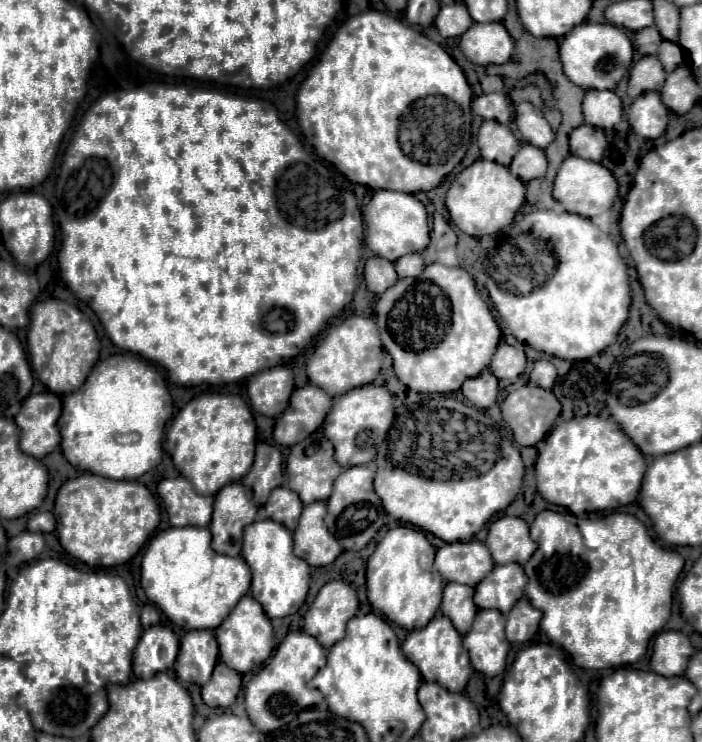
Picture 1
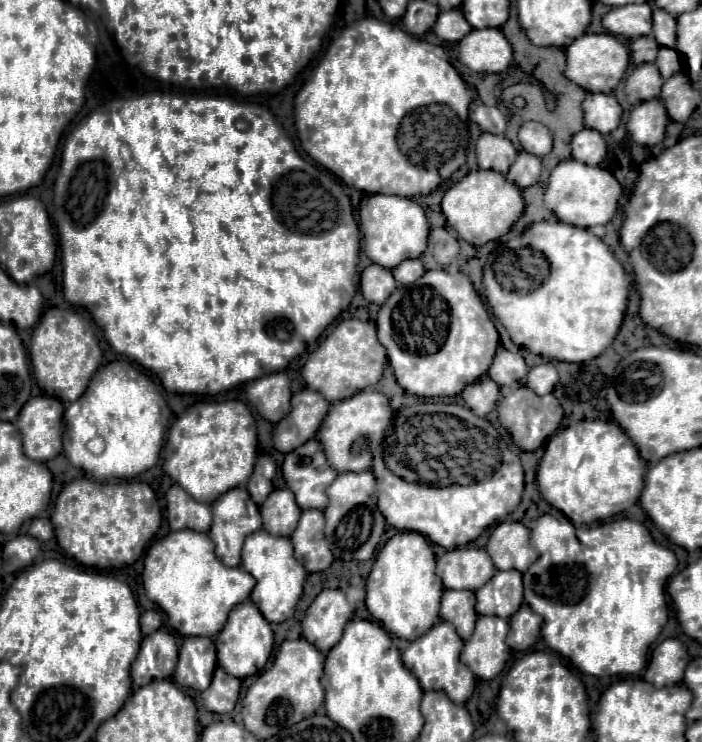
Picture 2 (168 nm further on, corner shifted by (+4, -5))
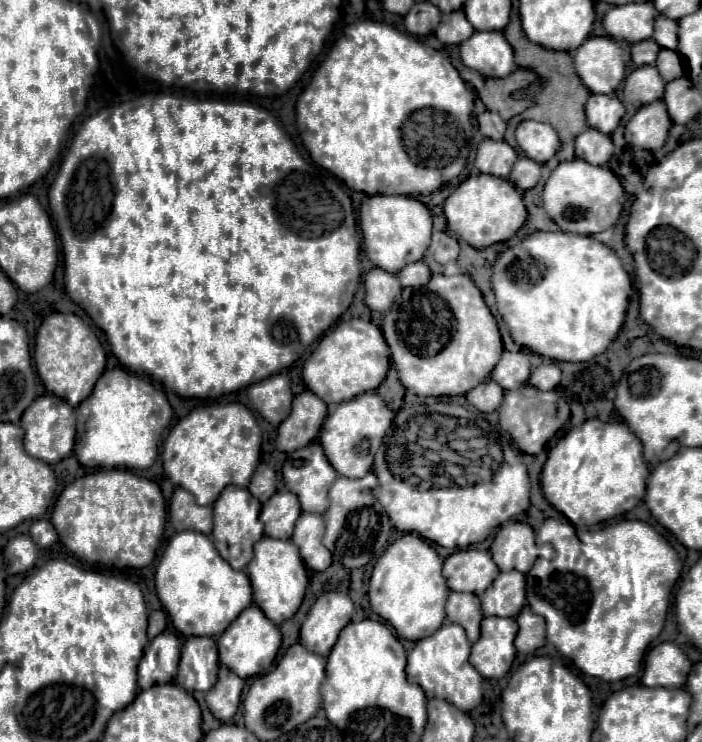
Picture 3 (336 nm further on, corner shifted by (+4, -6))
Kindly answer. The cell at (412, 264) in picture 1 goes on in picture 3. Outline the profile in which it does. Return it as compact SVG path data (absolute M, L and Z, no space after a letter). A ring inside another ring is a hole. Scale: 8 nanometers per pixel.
M420 260L420 262L416 262L416 264L404 266L404 268L396 274L396 278L400 280L402 286L424 286L424 284L428 284L428 280L430 280L430 270L428 270L428 266Z

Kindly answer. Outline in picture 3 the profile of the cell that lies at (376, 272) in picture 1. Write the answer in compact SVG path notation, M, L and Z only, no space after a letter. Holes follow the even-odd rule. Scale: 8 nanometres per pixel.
M372 268L364 276L364 286L366 286L366 306L382 314L388 312L392 300L402 292L402 286L396 280L396 276L384 272L382 268Z

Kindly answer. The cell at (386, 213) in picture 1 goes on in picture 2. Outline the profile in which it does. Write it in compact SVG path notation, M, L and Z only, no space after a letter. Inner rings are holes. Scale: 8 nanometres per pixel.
M373 194L359 211L359 230L364 253L376 265L394 269L404 259L416 259L426 251L430 225L424 209L412 199L404 199L398 195Z

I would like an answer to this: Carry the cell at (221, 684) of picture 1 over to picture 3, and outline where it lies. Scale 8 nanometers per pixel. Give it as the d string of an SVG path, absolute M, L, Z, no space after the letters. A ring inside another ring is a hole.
M222 666L218 674L218 682L212 686L210 692L206 692L206 704L210 712L218 720L228 722L240 706L242 688L244 688L244 680L238 678L234 672L228 672L228 668Z

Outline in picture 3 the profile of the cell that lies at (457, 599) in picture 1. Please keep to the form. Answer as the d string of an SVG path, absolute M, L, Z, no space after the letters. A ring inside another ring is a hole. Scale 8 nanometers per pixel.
M450 592L446 602L446 616L450 622L460 624L466 630L470 642L476 642L480 636L480 600L468 592Z

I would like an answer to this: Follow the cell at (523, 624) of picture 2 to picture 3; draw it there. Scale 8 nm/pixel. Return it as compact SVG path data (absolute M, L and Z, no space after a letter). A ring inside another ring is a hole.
M528 606L522 608L522 612L516 618L518 622L518 634L516 634L516 650L522 654L532 654L540 646L544 646L544 618L536 616Z

